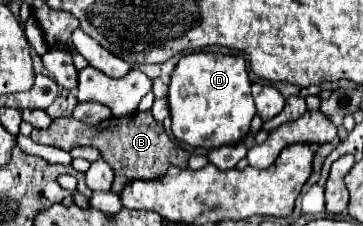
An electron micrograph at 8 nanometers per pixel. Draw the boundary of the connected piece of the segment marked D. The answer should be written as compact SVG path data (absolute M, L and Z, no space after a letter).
M186 54L176 64L168 88L172 132L178 140L212 150L224 144L238 144L250 132L256 106L250 94L250 78L242 54Z

